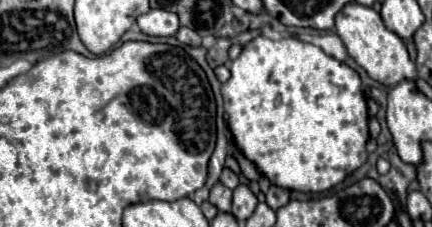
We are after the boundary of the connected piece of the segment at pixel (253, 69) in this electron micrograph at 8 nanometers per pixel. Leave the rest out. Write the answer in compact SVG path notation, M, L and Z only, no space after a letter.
M257 37L253 41L249 41L241 55L237 59L231 61L231 77L229 81L223 85L221 93L223 93L223 101L225 101L225 113L229 115L229 129L233 133L235 145L239 147L239 151L277 187L281 189L289 189L289 191L303 191L303 193L321 193L327 191L339 183L343 183L351 173L355 173L365 161L367 161L367 141L369 141L369 113L367 113L367 103L365 103L365 95L361 89L361 79L357 75L357 71L353 71L349 65L345 65L343 61L337 61L333 57L329 57L321 47L311 45L311 43L303 43L295 37L283 37L279 41L267 39L267 37Z

